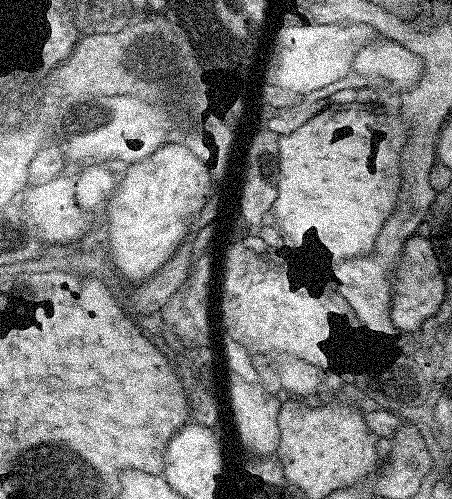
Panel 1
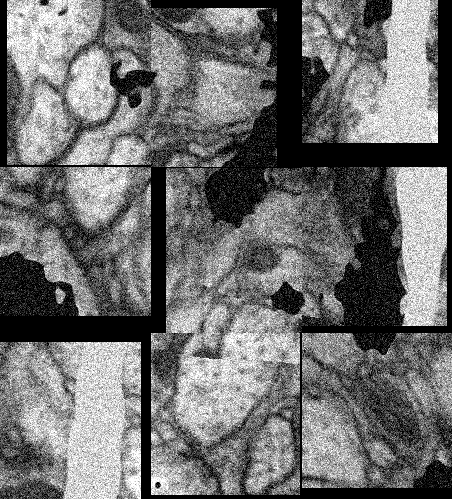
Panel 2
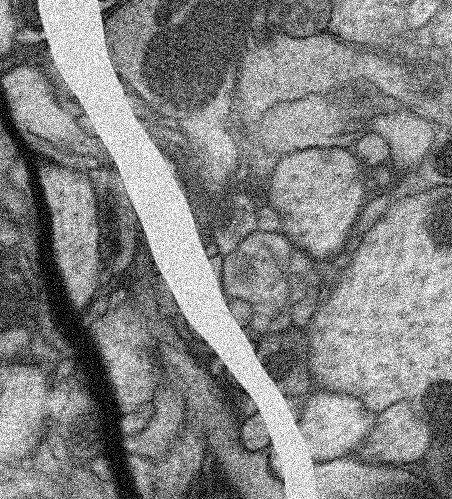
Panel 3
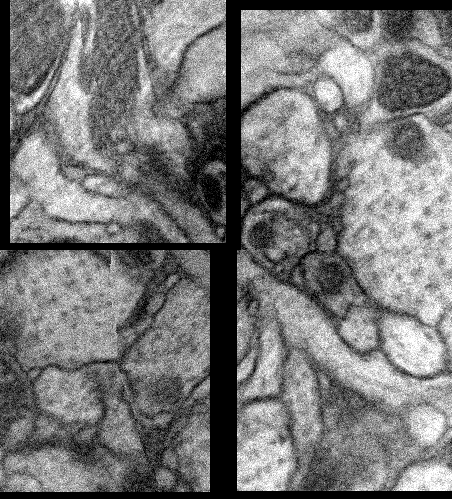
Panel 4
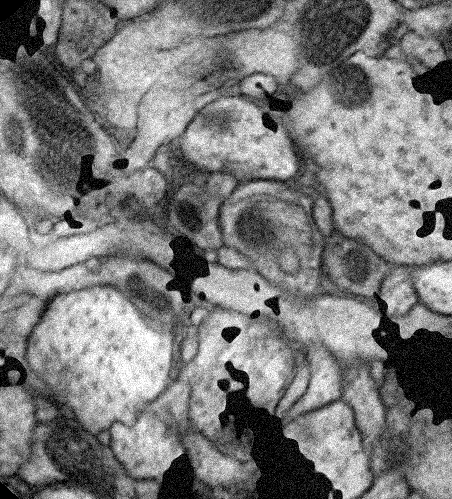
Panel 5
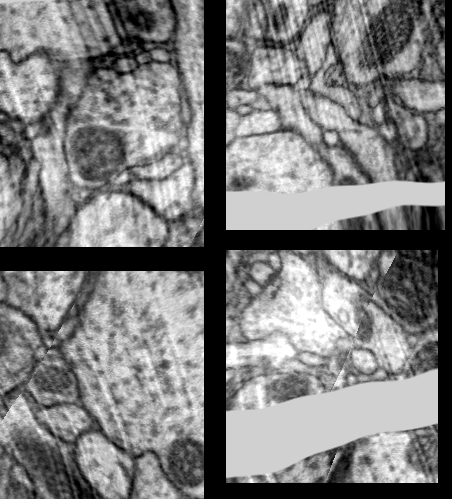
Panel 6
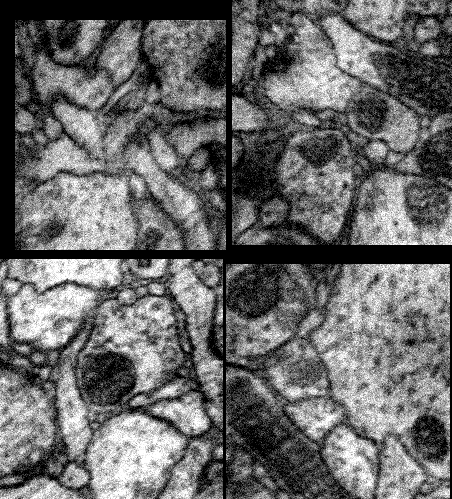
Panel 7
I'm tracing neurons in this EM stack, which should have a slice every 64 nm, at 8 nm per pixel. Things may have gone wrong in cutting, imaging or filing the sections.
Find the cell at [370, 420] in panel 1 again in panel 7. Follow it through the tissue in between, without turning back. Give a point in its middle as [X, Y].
[75, 477]

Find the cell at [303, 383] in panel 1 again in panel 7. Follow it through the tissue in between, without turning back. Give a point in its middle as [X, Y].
[180, 385]

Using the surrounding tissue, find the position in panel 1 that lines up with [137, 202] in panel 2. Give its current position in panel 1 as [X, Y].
[186, 251]

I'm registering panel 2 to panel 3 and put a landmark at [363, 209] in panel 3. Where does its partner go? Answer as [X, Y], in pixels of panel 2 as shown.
[67, 205]

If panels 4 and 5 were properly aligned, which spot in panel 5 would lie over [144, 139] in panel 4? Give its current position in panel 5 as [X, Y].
[117, 197]

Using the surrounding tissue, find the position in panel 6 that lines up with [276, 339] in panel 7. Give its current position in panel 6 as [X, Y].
[13, 384]

